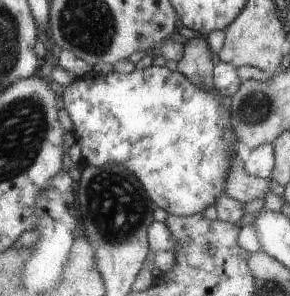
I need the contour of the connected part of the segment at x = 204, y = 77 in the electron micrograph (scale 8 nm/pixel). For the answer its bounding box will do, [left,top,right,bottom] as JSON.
[176,35,214,91]

